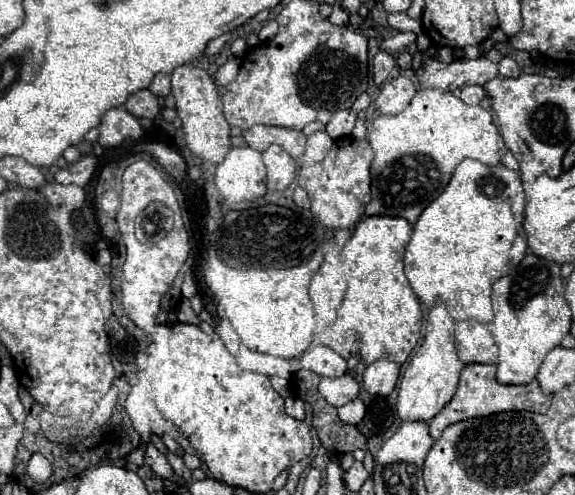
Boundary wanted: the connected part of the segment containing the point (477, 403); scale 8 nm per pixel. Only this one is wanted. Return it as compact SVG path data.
M466 364L460 374L460 386L458 386L454 398L428 422L430 436L434 440L438 440L442 430L448 428L450 424L456 424L460 420L490 416L490 414L498 414L498 412L508 412L508 410L530 410L530 412L544 414L548 410L548 404L550 404L550 396L546 396L542 392L542 388L536 380L532 380L526 386L506 386L496 380L494 364Z

